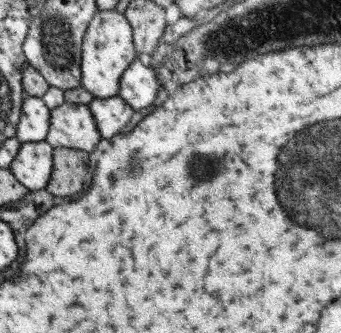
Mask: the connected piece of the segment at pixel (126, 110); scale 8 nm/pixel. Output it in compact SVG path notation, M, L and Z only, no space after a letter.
M118 95L112 98L95 98L89 102L88 107L96 119L96 127L102 138L110 139L124 128L129 126L130 118L135 110Z

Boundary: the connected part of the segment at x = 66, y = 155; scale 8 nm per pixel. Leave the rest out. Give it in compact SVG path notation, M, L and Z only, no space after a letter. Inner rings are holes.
M54 148L53 168L46 190L61 197L78 194L84 190L84 178L93 156L74 148Z

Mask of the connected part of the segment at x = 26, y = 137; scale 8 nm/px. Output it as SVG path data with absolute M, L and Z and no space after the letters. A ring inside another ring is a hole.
M26 96L16 126L16 138L21 143L45 141L48 126L50 126L50 109L46 103L41 98Z

